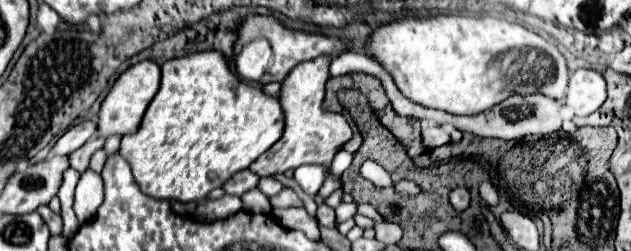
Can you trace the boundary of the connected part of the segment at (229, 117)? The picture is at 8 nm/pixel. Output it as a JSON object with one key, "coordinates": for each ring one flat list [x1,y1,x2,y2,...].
{"coordinates":[[216,50,194,52,162,64,160,90,146,108,136,132,122,136,120,152,132,168,138,188,154,200,198,202,214,188,220,188,230,176,246,170,260,154,264,154,284,130,284,112,276,96,266,96,262,90,230,72,226,58]]}

